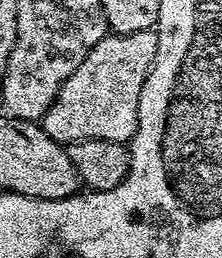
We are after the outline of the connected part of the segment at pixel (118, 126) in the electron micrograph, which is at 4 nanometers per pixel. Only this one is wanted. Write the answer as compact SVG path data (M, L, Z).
M158 31L133 32L120 36L109 34L69 74L69 78L61 86L57 98L47 113L43 115L41 126L49 138L59 141L64 146L70 146L77 140L108 140L118 144L127 144L133 138L137 130L137 106L141 98L141 86L145 86L145 78L155 61L157 54L157 42L159 41Z

